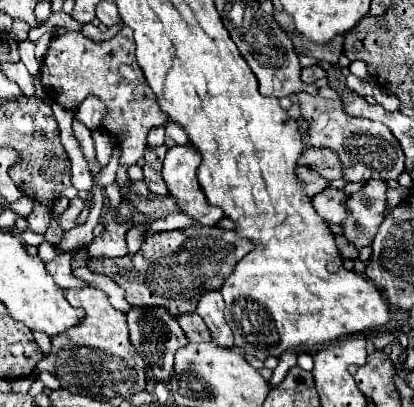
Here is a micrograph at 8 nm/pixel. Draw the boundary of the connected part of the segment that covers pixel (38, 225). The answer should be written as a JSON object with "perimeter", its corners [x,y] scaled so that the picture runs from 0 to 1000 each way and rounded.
{"perimeter":[[[85,489],[80,518],[65,533],[70,568],[109,572],[118,548],[123,548],[123,518],[128,518],[128,494],[123,489]]]}

